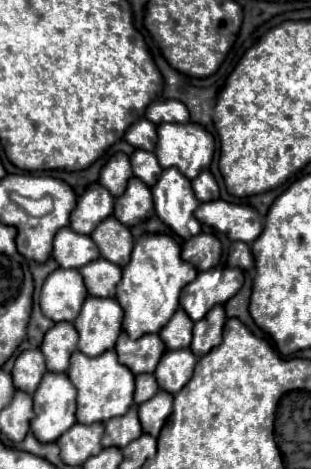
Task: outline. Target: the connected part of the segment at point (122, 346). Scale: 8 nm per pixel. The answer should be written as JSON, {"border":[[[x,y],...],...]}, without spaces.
{"border":[[[125,333],[119,335],[115,351],[119,355],[119,363],[129,367],[135,375],[155,371],[161,355],[165,353],[165,343],[159,335],[143,335],[141,339],[129,339]]]}

